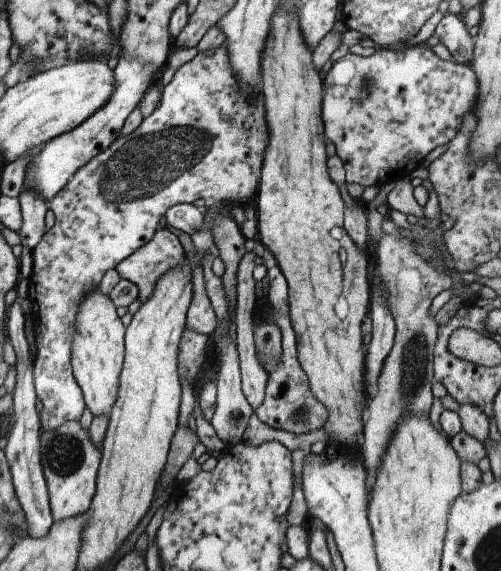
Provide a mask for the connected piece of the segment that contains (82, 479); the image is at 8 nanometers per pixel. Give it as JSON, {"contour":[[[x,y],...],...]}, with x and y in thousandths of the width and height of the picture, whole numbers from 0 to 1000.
{"contour":[[[138,737],[114,753],[84,753],[80,764],[82,816],[92,837],[96,872],[110,912],[168,900],[186,879],[194,828],[204,795],[186,778],[160,737]]]}

